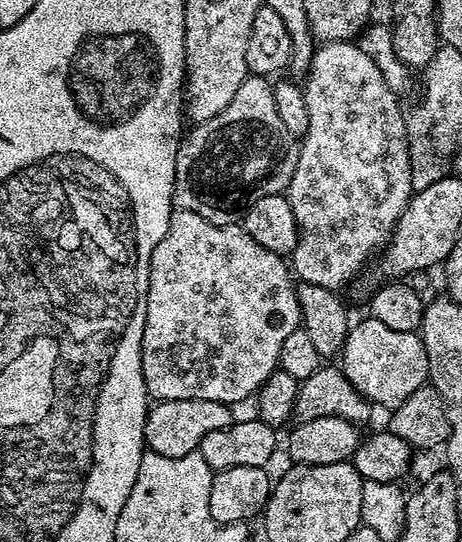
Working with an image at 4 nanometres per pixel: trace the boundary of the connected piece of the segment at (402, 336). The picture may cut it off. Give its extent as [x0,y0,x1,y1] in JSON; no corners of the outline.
[338,318,429,410]

